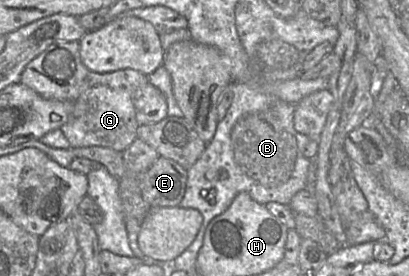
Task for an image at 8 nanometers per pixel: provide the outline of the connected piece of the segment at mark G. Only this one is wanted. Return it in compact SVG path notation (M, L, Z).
M72 41L53 44L40 53L27 64L20 83L46 99L74 103L74 113L60 128L70 148L100 146L123 152L137 138L139 127L132 93L148 80L147 75L134 69L103 74L90 71L81 61L79 41Z

